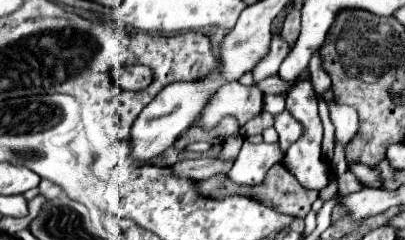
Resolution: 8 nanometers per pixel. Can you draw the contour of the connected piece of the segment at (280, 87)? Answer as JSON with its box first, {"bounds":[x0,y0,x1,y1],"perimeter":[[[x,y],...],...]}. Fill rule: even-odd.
{"bounds":[256,75,292,95],"perimeter":[[[274,75],[274,77],[268,77],[268,79],[258,81],[256,87],[258,87],[264,95],[270,95],[270,93],[286,93],[286,91],[292,87],[292,83],[284,83],[284,81],[280,81],[280,79]]]}

